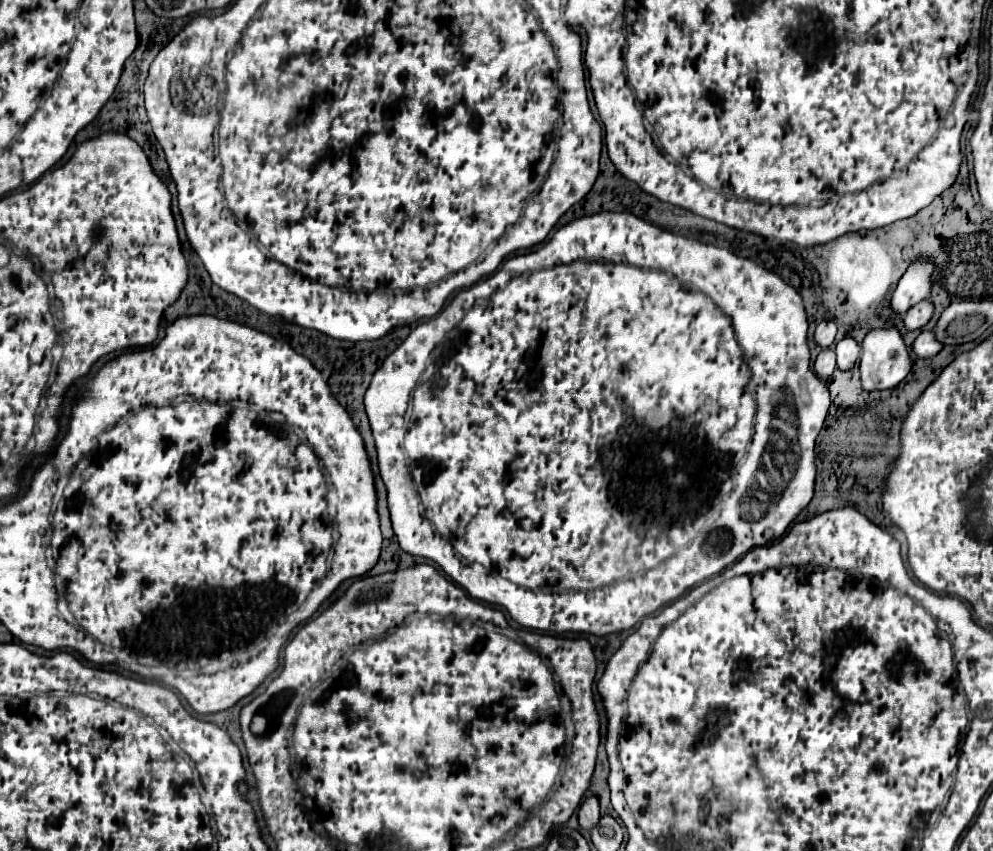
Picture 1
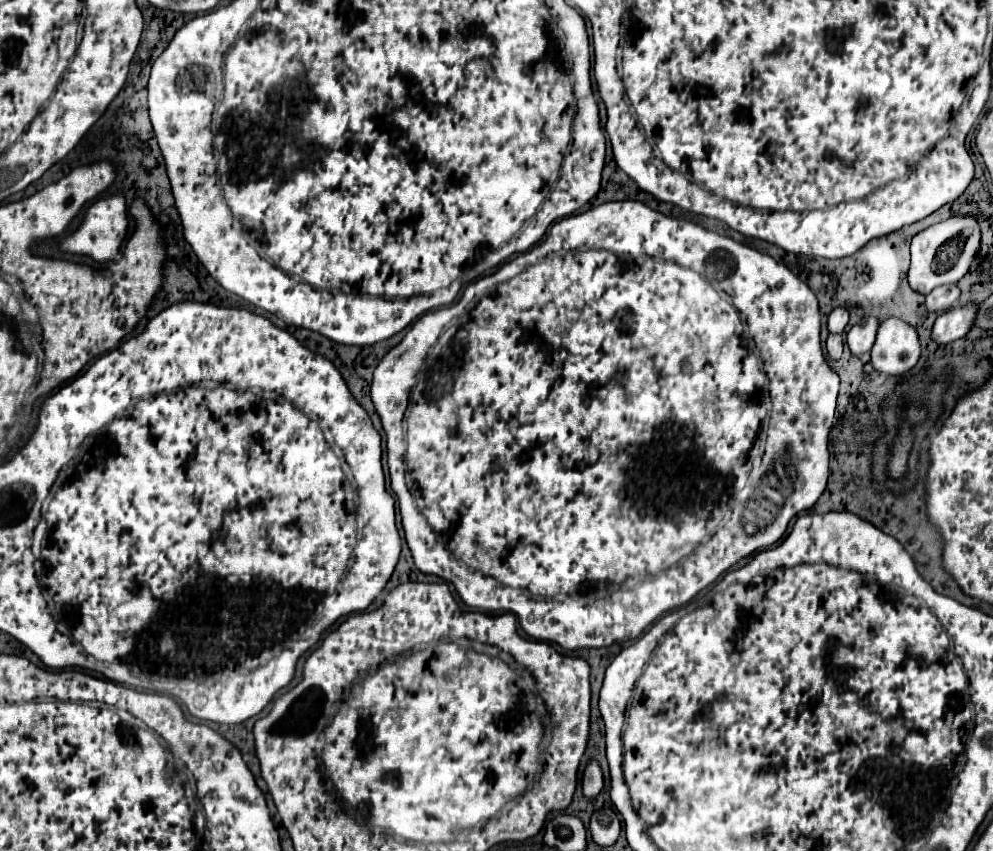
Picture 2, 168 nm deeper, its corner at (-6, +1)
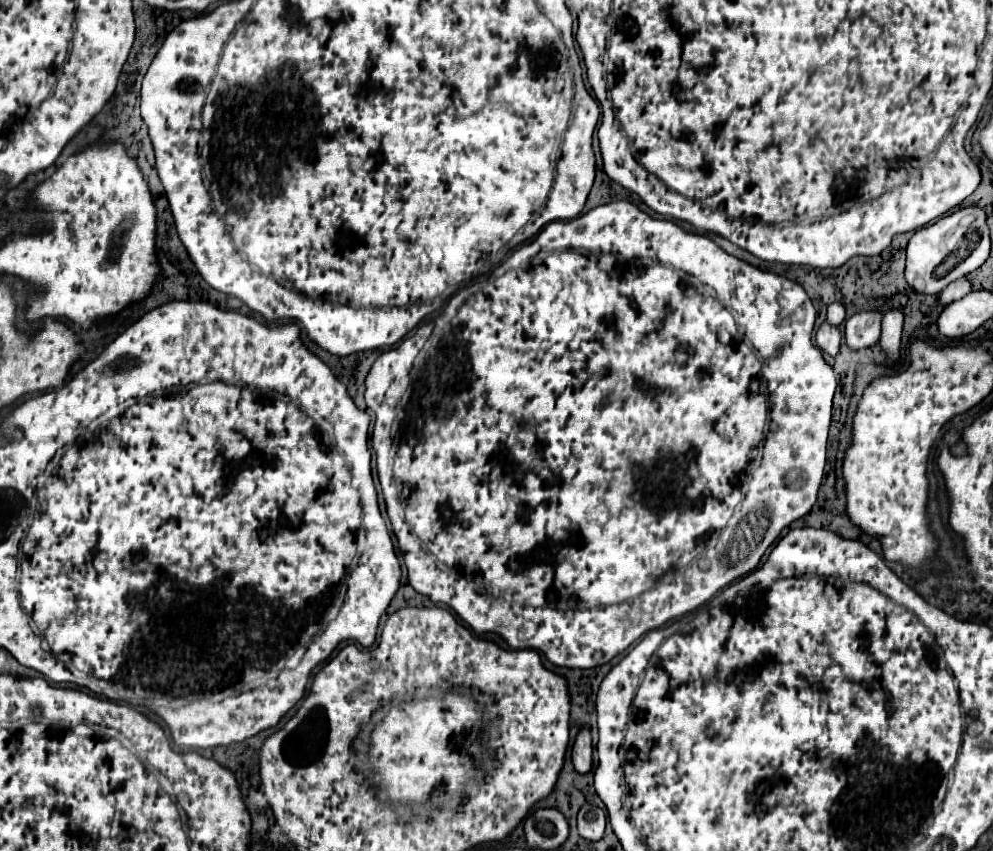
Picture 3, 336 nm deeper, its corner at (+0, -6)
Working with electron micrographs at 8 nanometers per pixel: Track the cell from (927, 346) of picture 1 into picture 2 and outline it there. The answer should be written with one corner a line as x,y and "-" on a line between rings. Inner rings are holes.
967,304
963,308
951,308
939,314
939,318
933,324
931,338
937,344
949,344
953,340
963,338
971,328
975,312
977,312
977,304

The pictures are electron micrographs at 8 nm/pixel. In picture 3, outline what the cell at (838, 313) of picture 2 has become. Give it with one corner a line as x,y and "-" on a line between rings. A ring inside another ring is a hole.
831,303
827,309
827,321
831,325
841,325
845,319
845,307
841,303

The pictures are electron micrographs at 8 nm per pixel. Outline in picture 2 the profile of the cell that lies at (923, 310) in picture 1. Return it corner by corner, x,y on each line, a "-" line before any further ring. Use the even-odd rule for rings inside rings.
955,284
941,286
941,288
935,288
925,298
925,308
927,312
945,312
957,304
957,298
959,298
959,288

